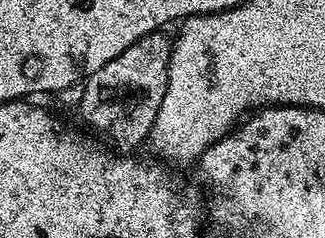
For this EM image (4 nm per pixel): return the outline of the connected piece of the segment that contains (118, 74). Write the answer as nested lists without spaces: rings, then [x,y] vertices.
[[[160,31],[137,39],[137,43],[125,47],[125,51],[121,51],[121,55],[117,55],[117,59],[109,59],[109,63],[105,63],[105,67],[101,67],[101,71],[93,71],[93,75],[87,78],[83,85],[83,97],[79,100],[77,112],[83,116],[88,130],[96,129],[96,131],[91,131],[96,134],[104,133],[116,145],[112,146],[120,154],[130,154],[133,151],[131,149],[141,144],[142,141],[144,144],[150,138],[151,128],[157,119],[157,111],[161,111],[161,99],[165,97],[173,44],[172,38],[170,36],[167,38],[165,34],[166,32]]]

